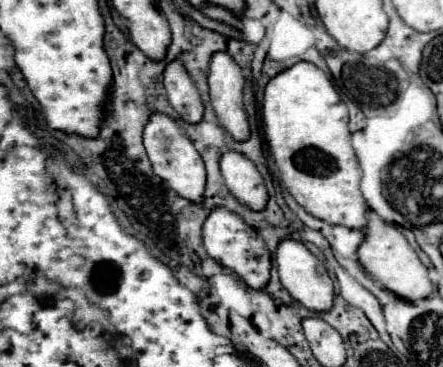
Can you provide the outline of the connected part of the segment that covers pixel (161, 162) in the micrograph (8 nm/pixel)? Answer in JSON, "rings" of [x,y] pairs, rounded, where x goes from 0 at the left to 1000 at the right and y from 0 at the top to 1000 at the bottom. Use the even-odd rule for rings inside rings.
{"rings":[[[341,308],[323,357],[323,395],[350,477],[372,488],[381,510],[400,520],[409,537],[427,548],[454,548],[463,520],[463,444],[454,439],[454,422],[445,417],[445,406],[436,401],[436,390],[395,324],[386,324],[372,308]]]}

